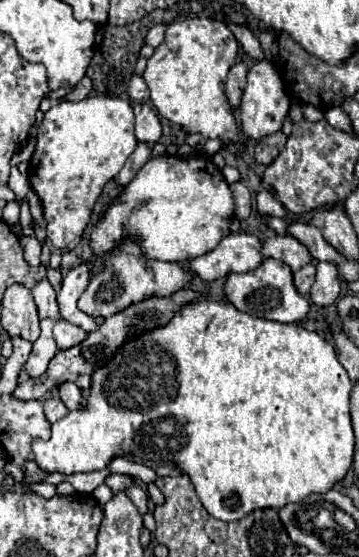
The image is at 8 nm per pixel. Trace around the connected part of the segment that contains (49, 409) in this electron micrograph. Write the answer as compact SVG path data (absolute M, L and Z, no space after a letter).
M48 397L48 399L44 401L44 413L46 413L48 421L54 423L54 421L66 417L66 415L68 415L68 409L66 409L66 405L64 405L58 397Z

